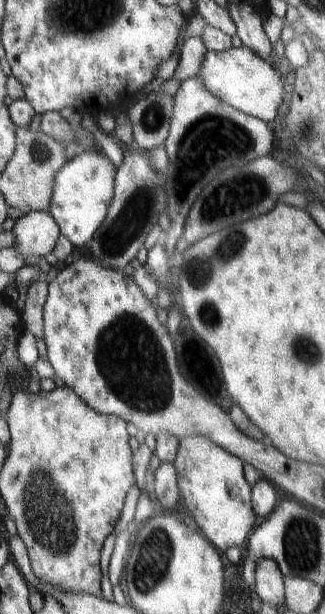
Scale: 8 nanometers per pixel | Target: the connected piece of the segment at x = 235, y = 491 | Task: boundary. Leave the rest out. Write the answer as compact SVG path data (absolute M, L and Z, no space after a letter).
M200 435L180 437L177 440L178 449L176 449L176 456L171 464L176 472L176 485L202 537L210 544L212 543L214 548L223 552L228 547L244 547L249 532L259 520L251 509L250 489L243 477L241 460Z

